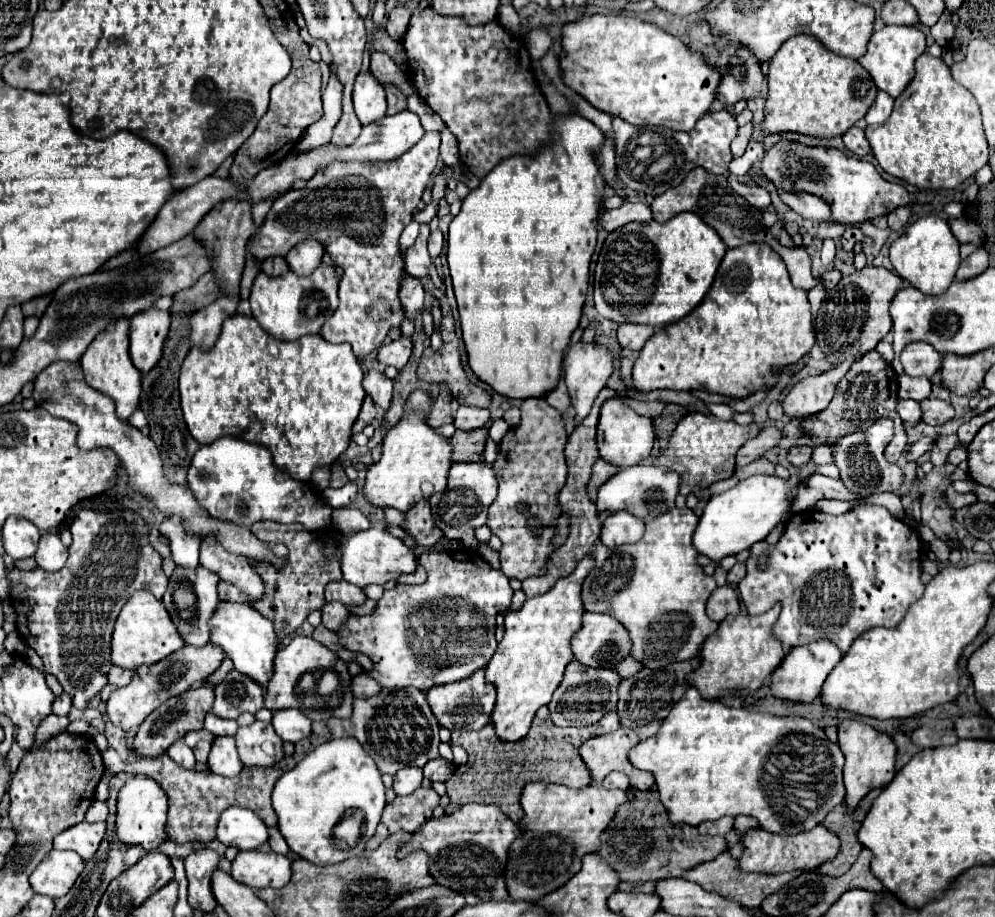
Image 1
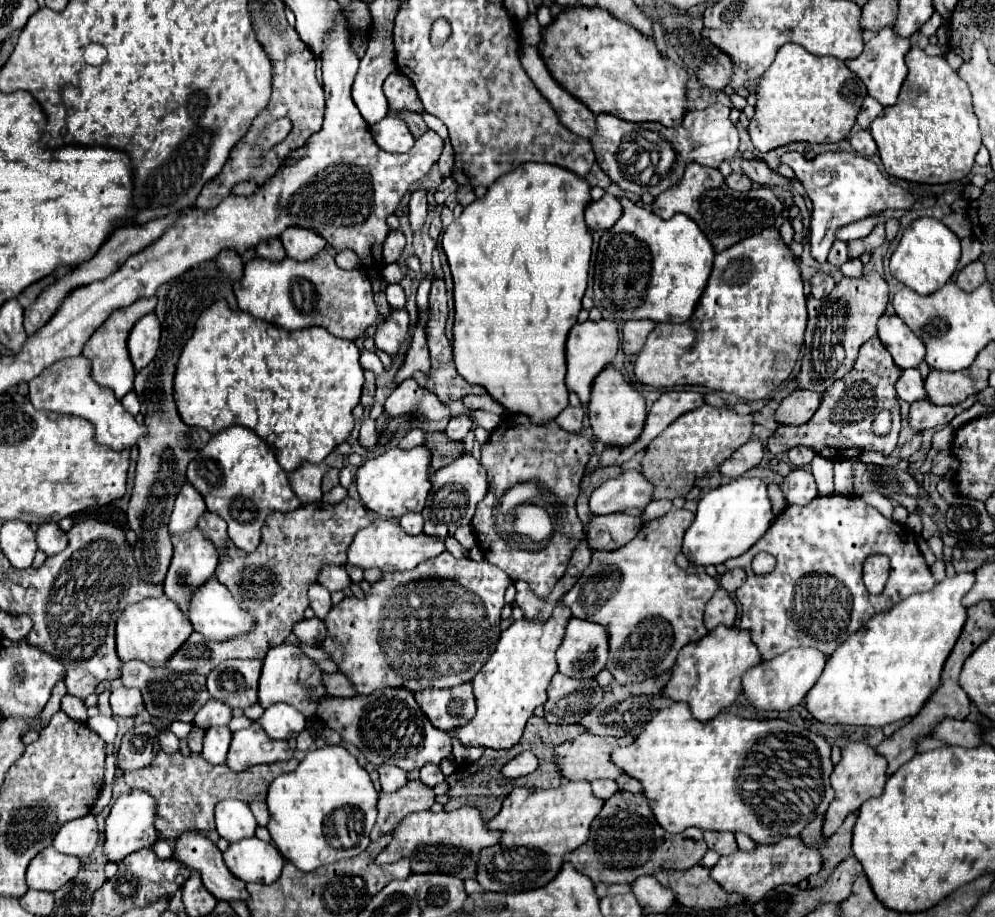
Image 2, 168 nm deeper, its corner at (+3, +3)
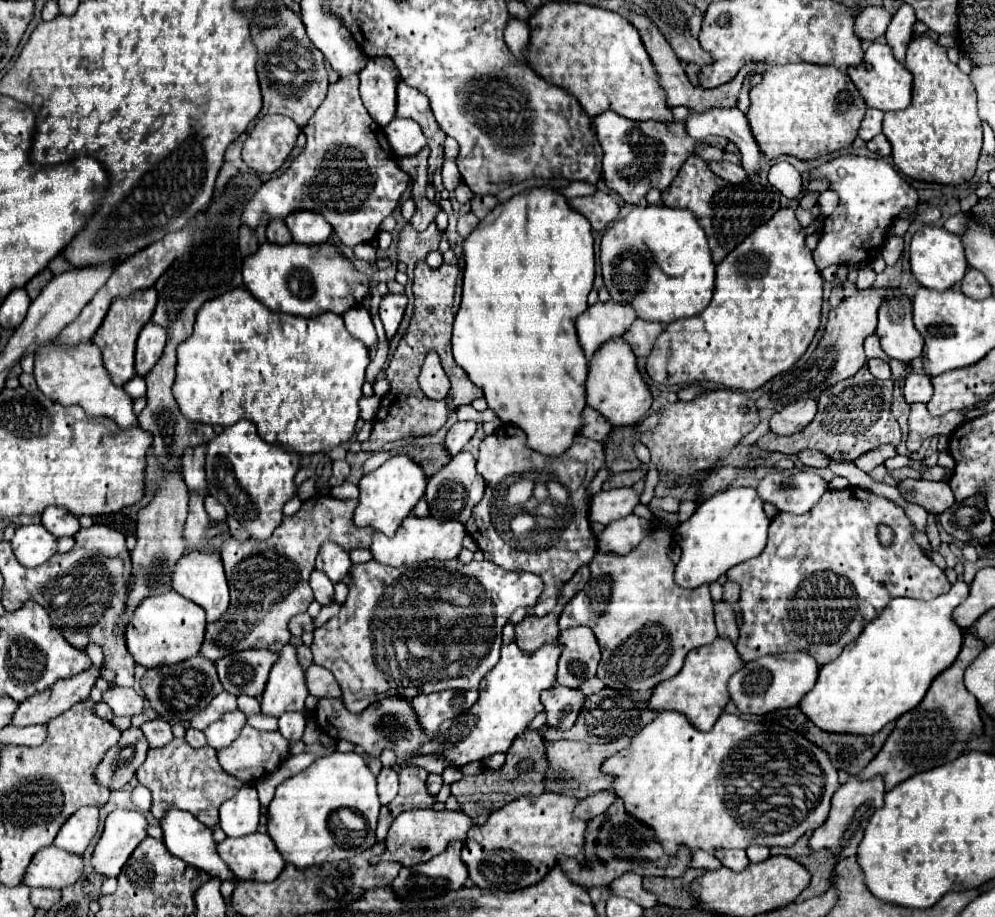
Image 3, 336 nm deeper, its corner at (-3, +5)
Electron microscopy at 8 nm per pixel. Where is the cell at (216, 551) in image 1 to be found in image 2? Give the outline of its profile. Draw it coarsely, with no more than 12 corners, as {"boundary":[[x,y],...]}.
{"boundary":[[205,513],[199,519],[201,533],[223,553],[227,549],[227,523]]}

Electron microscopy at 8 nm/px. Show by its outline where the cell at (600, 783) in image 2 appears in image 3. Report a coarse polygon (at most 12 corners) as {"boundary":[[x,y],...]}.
{"boundary":[[611,791],[595,793],[575,807],[575,817],[591,821],[615,801]]}

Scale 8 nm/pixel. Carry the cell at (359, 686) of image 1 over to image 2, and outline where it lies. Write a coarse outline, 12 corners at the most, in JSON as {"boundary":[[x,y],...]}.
{"boundary":[[325,673],[329,695],[353,697],[353,683],[343,673]]}

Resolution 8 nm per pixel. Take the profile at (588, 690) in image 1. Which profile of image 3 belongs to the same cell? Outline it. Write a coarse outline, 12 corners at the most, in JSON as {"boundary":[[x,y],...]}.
{"boundary":[[553,685],[541,693],[551,729],[571,729],[585,695]]}

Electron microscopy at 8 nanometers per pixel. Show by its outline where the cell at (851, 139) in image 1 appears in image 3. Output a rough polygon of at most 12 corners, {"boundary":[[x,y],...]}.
{"boundary":[[877,135],[867,149],[879,155],[891,155],[891,143],[885,135]]}

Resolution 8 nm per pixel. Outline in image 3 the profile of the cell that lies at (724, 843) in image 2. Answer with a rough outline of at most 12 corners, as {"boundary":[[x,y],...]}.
{"boundary":[[719,849],[713,855],[723,867],[743,871],[749,865],[743,849]]}

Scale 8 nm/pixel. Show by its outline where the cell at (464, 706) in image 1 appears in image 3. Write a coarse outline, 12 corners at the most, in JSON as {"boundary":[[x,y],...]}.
{"boundary":[[477,691],[417,695],[419,725],[435,733],[477,701]]}

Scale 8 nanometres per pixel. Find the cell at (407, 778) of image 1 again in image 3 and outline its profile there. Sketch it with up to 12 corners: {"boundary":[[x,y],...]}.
{"boundary":[[383,767],[377,775],[381,805],[387,805],[399,789],[397,773]]}

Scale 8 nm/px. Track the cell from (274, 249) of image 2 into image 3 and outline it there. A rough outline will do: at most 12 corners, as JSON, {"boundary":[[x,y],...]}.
{"boundary":[[269,221],[267,241],[287,245],[291,233],[285,221]]}

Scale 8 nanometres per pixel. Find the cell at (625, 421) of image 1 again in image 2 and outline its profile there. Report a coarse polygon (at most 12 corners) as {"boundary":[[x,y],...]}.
{"boundary":[[619,369],[593,381],[589,419],[605,447],[635,443],[645,399]]}

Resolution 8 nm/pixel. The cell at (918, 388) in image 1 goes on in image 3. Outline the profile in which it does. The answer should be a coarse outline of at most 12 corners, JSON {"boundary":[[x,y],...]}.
{"boundary":[[909,373],[903,397],[909,405],[927,403],[933,385],[927,375]]}

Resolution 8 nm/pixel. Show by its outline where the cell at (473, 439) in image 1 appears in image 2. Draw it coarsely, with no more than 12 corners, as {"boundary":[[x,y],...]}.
{"boundary":[[427,433],[431,471],[467,453],[463,441],[445,433]]}

